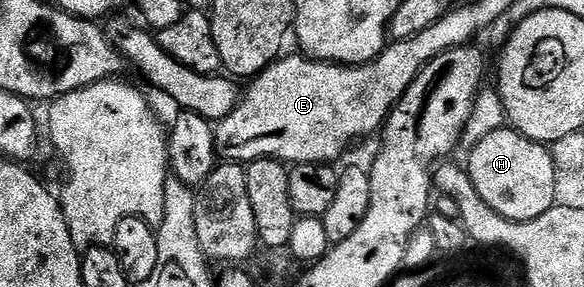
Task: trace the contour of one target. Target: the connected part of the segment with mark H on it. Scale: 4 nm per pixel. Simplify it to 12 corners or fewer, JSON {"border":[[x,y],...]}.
{"border":[[500,127],[467,156],[479,197],[512,223],[558,202],[544,143]]}

